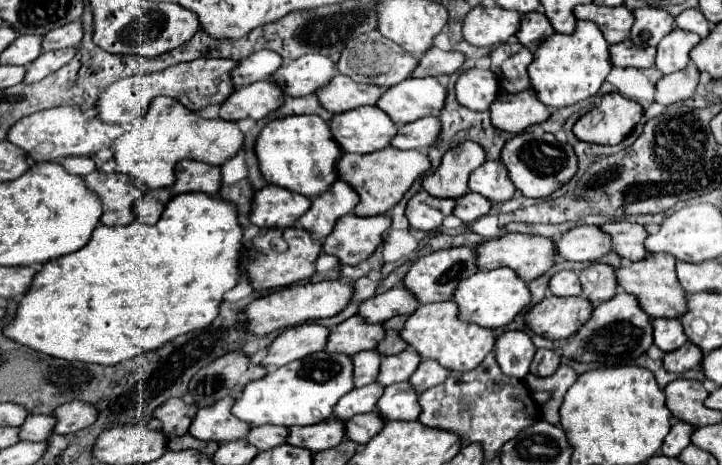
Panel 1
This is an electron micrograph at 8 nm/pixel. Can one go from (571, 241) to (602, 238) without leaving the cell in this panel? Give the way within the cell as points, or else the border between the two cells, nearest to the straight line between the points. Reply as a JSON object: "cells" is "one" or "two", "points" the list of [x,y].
{"cells":"one","points":[[586,242]]}

